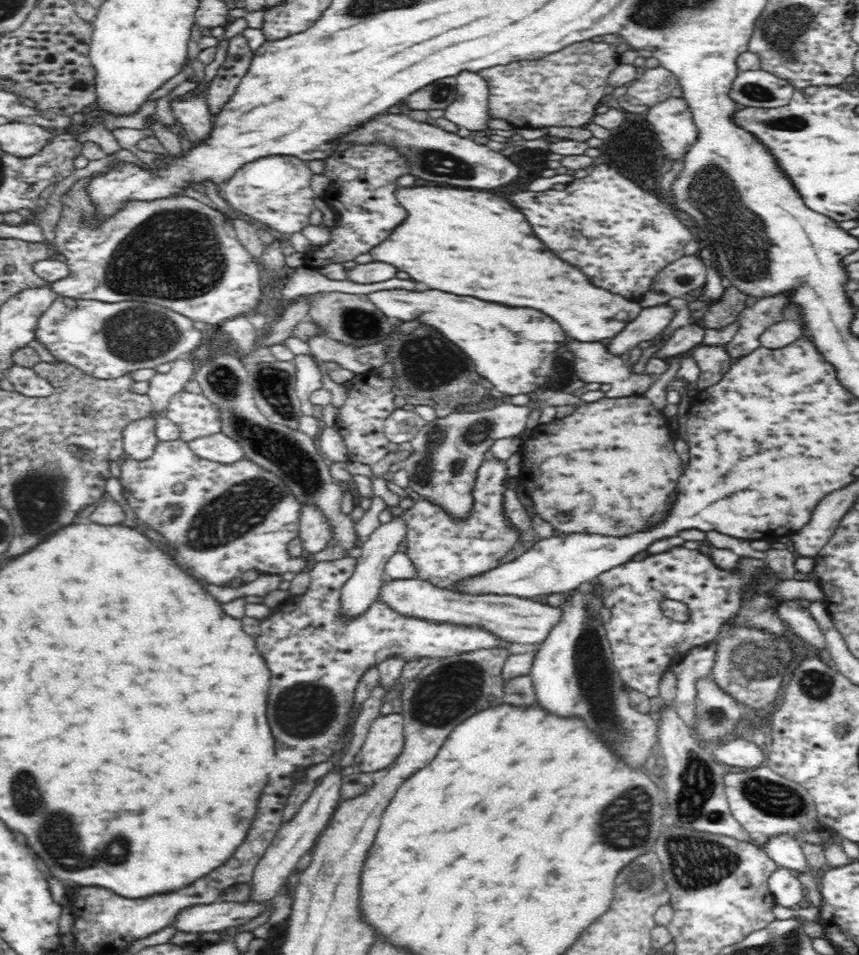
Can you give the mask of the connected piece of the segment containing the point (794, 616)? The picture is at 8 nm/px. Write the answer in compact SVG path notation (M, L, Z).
M786 602L780 606L778 613L781 614L780 619L786 621L795 634L818 650L828 650L824 632L820 630L809 609L803 608L798 602Z

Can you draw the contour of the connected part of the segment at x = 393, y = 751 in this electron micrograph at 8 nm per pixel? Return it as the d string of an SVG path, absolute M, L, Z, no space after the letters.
M400 713L379 715L370 722L364 744L359 750L362 773L371 774L394 762L403 747L402 723Z

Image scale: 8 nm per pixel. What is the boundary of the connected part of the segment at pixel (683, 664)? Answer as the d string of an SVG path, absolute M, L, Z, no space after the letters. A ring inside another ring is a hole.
M710 644L698 646L685 652L669 668L676 689L673 710L690 728L692 728L692 710L698 694L696 684L698 680L709 676L713 656L713 648Z

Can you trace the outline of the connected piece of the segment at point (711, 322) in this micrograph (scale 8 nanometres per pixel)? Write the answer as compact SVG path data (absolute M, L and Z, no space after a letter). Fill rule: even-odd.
M733 288L724 290L722 296L715 303L712 303L708 312L704 314L705 324L716 332L724 332L728 326L732 326L734 322L738 321L738 316L747 307L746 299L746 296Z

